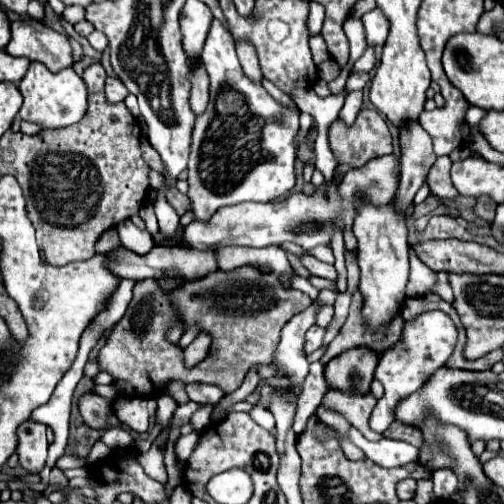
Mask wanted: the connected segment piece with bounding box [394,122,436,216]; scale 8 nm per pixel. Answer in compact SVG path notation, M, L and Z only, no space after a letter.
M410 122L400 136L400 186L394 208L404 216L404 208L412 204L414 194L422 188L432 164L436 162L436 154L428 132L424 132L418 122Z

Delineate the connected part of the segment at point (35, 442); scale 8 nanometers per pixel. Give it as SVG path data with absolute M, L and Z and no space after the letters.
M26 420L18 428L18 458L20 466L28 472L40 472L46 464L48 454L48 440L46 440L46 426L40 422Z

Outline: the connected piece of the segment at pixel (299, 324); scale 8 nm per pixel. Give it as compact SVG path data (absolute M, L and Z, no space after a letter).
M312 304L304 312L296 314L282 328L282 338L274 354L274 362L278 364L280 372L284 372L284 376L294 382L294 386L288 388L288 392L294 396L302 392L302 382L308 374L308 360L304 354L304 336L306 336L306 330L314 324L316 312L318 312L318 304Z

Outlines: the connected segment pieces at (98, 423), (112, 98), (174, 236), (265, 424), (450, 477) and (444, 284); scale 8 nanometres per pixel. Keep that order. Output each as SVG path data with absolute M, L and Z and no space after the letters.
M86 394L80 400L80 412L88 426L102 428L106 422L106 414L110 410L110 402L98 394Z
M108 78L106 80L106 100L108 102L122 102L130 92L122 84L120 78Z
M162 192L156 194L154 200L154 212L160 224L160 234L162 240L158 240L158 244L162 242L178 242L178 224L180 224L180 216L176 214L176 210L168 204L166 196Z
M254 406L248 414L250 414L250 418L252 418L256 424L260 424L262 428L266 428L266 430L272 430L272 428L274 428L274 416L272 416L268 410L264 410L262 406Z
M448 468L433 471L432 481L434 496L439 501L448 500L458 485L457 476Z
M436 272L436 276L438 276L438 280L436 280L436 284L432 286L430 292L436 294L436 296L440 296L442 300L450 302L450 300L452 300L452 288L450 288L450 284L448 284L446 274L444 274L444 272Z

